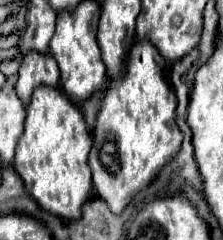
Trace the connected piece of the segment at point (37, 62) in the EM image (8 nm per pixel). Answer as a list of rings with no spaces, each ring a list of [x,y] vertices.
[[[35,50],[23,56],[19,78],[17,78],[17,94],[27,104],[35,86],[57,86],[59,84],[59,70],[57,62],[49,54],[39,54]]]

